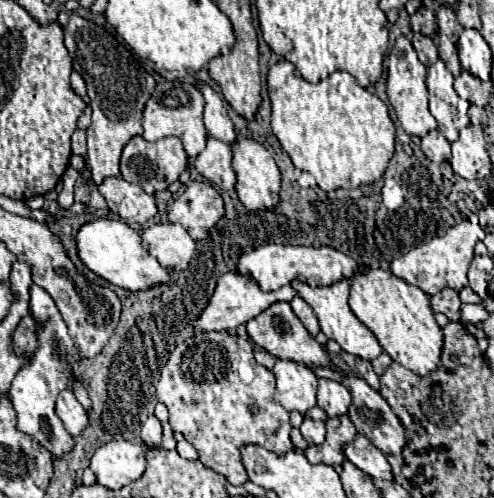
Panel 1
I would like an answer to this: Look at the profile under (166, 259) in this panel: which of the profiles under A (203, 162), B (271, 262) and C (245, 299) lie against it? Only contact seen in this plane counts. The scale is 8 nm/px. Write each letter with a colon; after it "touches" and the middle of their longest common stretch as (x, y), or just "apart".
A: apart
B: apart
C: apart

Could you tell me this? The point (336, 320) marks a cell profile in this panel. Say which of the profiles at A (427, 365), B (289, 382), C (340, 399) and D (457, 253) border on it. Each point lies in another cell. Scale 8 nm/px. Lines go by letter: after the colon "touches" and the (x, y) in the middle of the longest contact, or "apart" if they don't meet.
A: touches (360, 320)
B: apart
C: apart
D: apart

